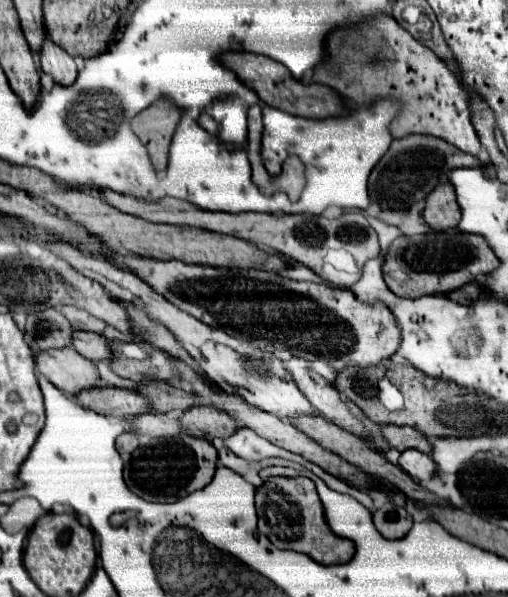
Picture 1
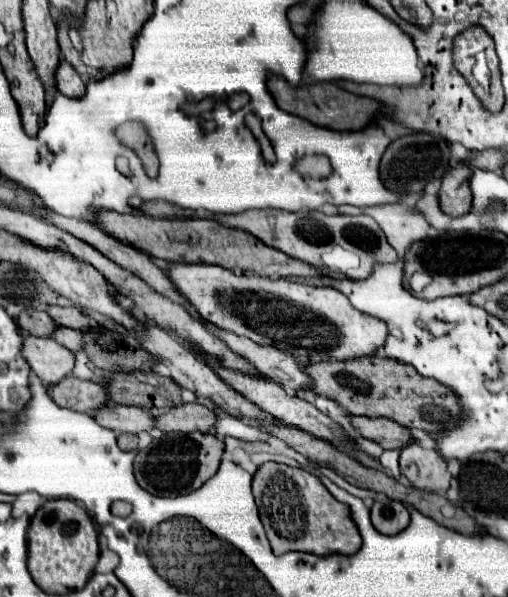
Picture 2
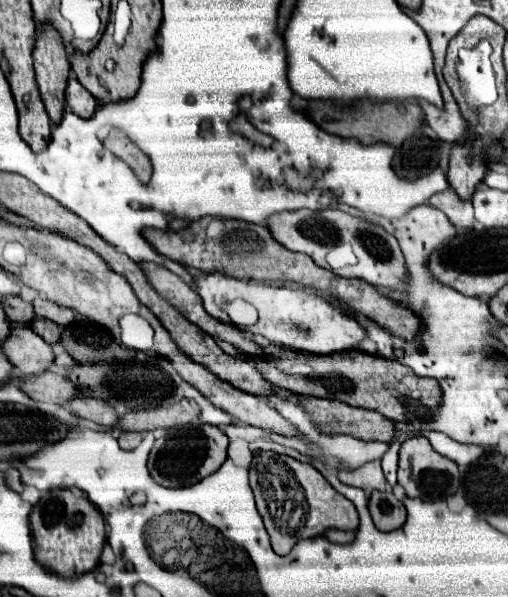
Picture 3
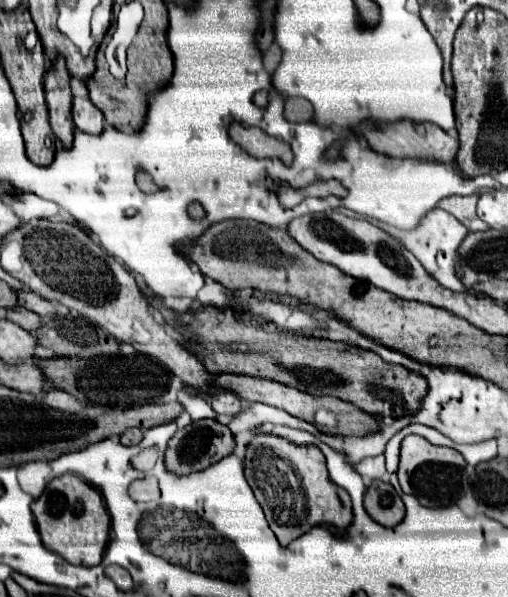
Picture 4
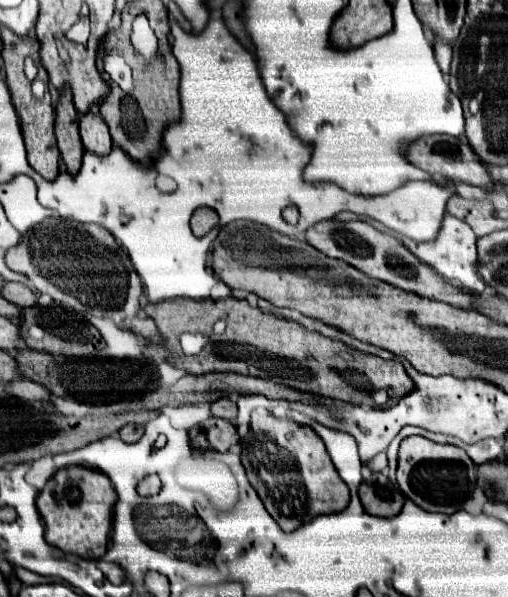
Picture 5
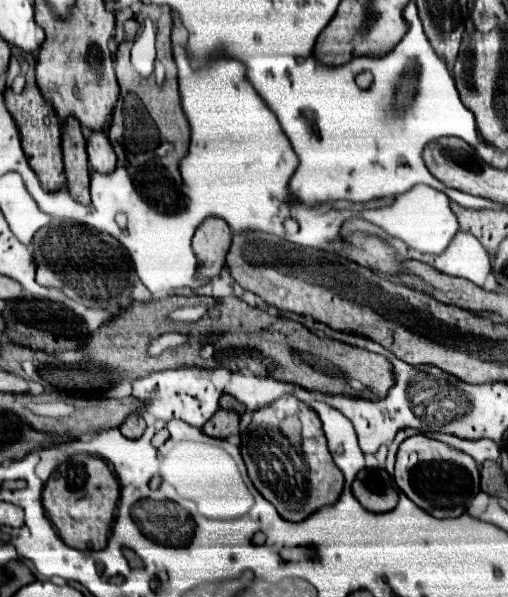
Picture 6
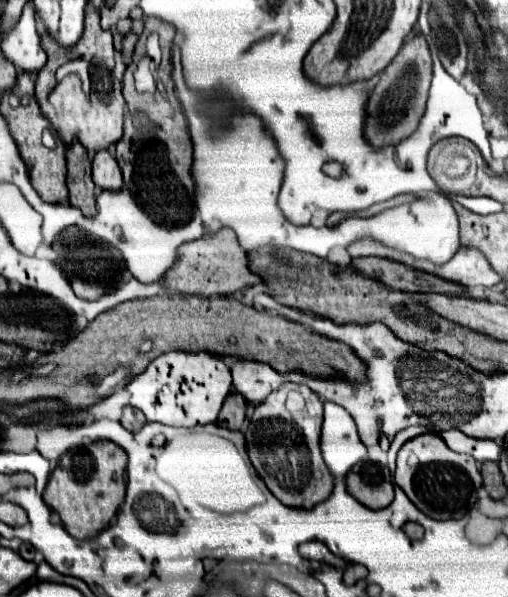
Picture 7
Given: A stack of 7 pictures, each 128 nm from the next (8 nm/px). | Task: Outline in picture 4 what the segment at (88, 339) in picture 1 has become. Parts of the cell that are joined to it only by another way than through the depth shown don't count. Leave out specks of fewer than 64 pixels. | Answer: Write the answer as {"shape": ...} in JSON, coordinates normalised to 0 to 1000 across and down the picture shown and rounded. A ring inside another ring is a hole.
{"shape":[[[31,513],[31,516],[12,519],[12,533],[24,536],[24,539],[31,539],[35,546],[43,546],[47,553],[55,553],[55,556],[63,556],[63,559],[67,559],[67,556],[83,546],[83,539],[87,539],[75,526],[59,523],[59,519],[43,516],[43,513]]]}

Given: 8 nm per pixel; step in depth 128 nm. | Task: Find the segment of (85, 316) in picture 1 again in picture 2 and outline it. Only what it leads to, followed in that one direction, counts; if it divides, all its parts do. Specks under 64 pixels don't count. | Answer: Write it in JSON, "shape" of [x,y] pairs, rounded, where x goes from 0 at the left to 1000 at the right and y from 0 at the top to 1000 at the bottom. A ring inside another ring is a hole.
{"shape":[[[102,513],[94,516],[94,526],[114,536],[118,546],[146,549],[146,553],[173,553],[177,539],[173,533],[165,536],[165,526],[154,516],[122,516],[122,513]]]}

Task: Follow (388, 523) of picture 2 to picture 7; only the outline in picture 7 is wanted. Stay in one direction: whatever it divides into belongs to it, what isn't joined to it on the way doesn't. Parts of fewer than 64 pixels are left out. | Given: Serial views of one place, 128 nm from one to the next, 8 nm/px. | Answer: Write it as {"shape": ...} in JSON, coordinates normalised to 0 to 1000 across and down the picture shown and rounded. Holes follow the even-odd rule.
{"shape":[[[736,774],[701,777],[689,787],[681,811],[685,824],[720,851],[748,854],[776,838],[776,811],[768,801],[768,787],[752,777]]]}

